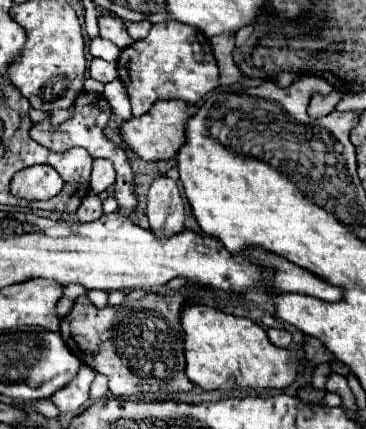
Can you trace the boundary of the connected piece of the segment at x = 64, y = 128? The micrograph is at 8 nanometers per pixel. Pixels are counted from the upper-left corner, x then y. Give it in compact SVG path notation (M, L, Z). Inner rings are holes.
M82 92L82 94L76 98L72 116L70 116L64 124L52 126L50 116L48 116L48 118L44 118L42 122L38 122L38 124L34 124L34 126L30 128L30 136L32 136L38 144L42 144L42 146L46 146L46 148L50 148L50 150L54 150L54 152L64 152L64 150L70 150L70 148L74 148L74 146L84 146L84 149L87 150L93 159L112 158L112 160L116 160L116 164L118 164L118 158L122 158L124 152L107 136L104 136L104 128L106 128L106 124L108 124L108 120L110 120L110 114L112 114L112 108L108 108L106 104L108 104L108 100L106 100L102 94ZM94 110L96 110L96 116L94 116ZM96 138L100 138L100 140L96 140Z

